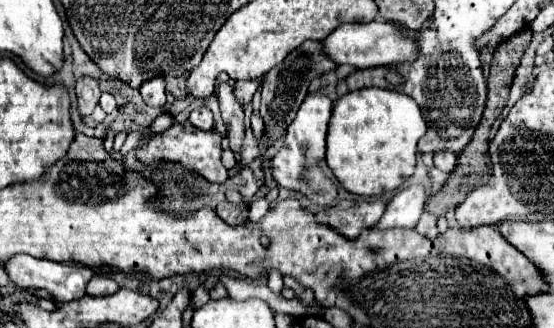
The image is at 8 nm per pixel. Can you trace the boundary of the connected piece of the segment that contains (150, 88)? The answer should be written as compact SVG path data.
M162 76L151 79L141 85L139 89L143 101L151 107L163 107L165 105L165 79Z

